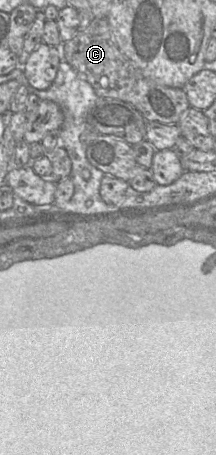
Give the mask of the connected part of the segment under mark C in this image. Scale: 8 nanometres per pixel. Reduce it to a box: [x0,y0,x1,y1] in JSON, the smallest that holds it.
[61,17,190,125]

